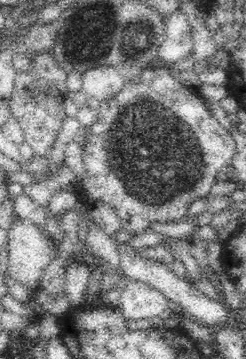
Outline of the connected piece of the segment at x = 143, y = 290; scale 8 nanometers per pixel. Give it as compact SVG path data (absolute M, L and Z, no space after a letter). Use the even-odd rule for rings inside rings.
M130 280L121 291L118 307L129 322L166 316L173 307L161 291L145 282Z

